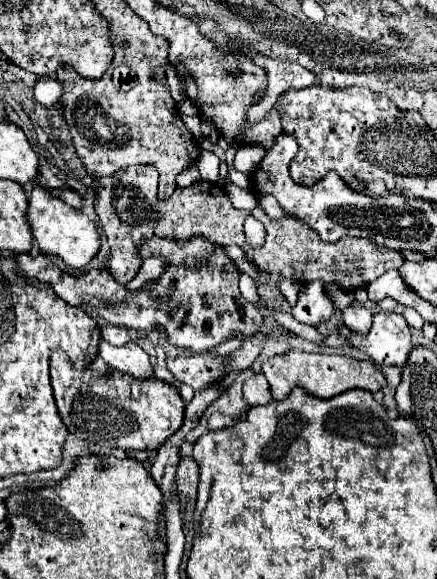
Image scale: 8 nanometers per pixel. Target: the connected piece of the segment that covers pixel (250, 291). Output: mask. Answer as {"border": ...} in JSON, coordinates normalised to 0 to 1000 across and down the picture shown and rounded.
{"border":[[[551,472],[547,482],[547,499],[554,511],[584,527],[604,528],[600,515],[588,506],[581,484],[561,472]]]}

